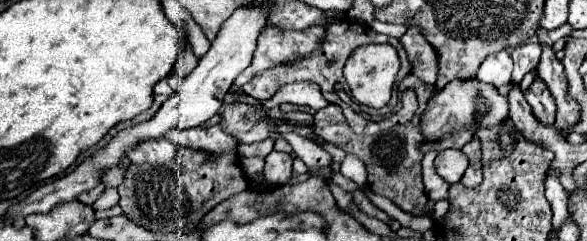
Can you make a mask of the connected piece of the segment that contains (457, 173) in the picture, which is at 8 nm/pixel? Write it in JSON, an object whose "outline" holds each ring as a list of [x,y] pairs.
{"outline":[[[441,150],[435,158],[437,174],[451,184],[461,180],[467,168],[467,156],[461,150]]]}

